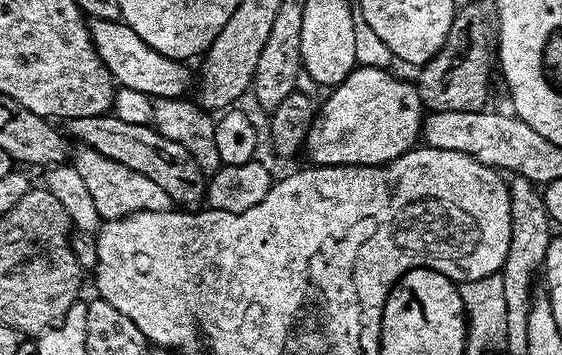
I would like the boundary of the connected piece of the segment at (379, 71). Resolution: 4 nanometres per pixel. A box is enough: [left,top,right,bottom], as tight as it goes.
[309,66,424,167]

